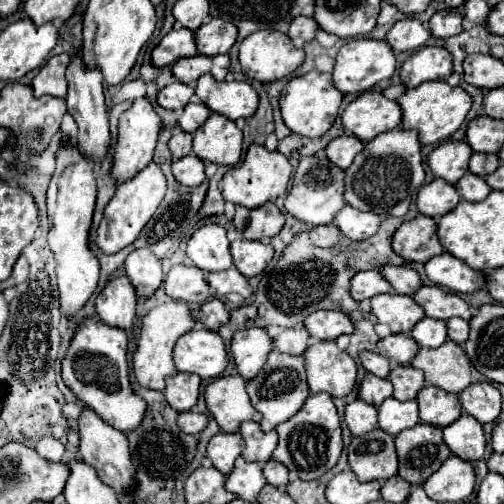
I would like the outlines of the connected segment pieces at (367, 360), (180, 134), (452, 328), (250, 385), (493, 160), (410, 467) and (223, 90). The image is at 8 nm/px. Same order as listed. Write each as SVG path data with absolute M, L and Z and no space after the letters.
M362 350L358 358L360 358L362 366L364 366L368 372L372 372L374 376L386 378L386 376L390 374L390 362L388 362L384 356L380 356L380 354L376 354L376 352L370 352L370 350Z
M176 128L172 132L172 138L168 140L168 148L174 156L174 160L182 158L182 156L188 156L192 152L192 136L180 128Z
M452 318L446 322L448 326L448 338L458 342L458 344L464 344L468 340L468 322L464 318Z
M272 350L268 354L264 368L254 378L250 378L246 382L246 392L250 394L252 406L262 414L260 428L264 432L274 430L276 424L292 418L302 408L306 398L310 396L308 382L306 382L306 370L304 370L304 358L302 356L288 356L288 354L280 354L280 352Z
M474 152L470 162L468 162L468 170L476 176L482 176L482 178L492 174L498 166L500 166L500 160L498 160L496 154L478 154L478 152Z
M420 422L420 424L412 426L410 430L402 430L396 436L396 454L398 454L398 462L400 462L398 476L410 484L422 484L450 456L450 450L448 450L448 446L444 446L442 430L438 426Z
M204 74L196 84L196 96L212 112L230 120L248 118L258 108L258 94L248 82L216 82L210 74Z

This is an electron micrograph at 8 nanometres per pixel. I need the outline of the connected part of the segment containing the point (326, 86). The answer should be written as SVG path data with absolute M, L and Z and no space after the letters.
M312 70L308 74L304 74L304 76L292 78L284 86L284 90L280 94L282 120L294 134L308 136L308 138L320 138L334 124L340 102L342 102L342 94L340 94L340 90L336 90L336 86L332 82L332 74Z

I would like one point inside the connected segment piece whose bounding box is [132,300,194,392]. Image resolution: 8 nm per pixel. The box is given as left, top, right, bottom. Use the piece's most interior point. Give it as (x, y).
(162, 326)

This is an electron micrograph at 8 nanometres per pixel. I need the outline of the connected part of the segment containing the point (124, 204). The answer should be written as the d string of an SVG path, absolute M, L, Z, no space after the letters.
M154 162L150 166L146 166L146 170L142 170L136 178L120 184L116 188L116 194L108 202L108 206L104 210L104 218L102 218L102 222L96 230L96 236L94 236L96 246L104 254L116 254L122 248L130 246L138 238L138 234L146 226L146 222L154 216L154 212L160 206L164 194L166 194L166 178Z

